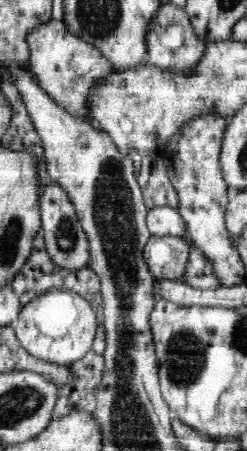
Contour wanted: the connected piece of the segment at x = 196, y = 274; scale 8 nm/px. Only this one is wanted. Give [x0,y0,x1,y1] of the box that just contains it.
[180,247,217,289]

